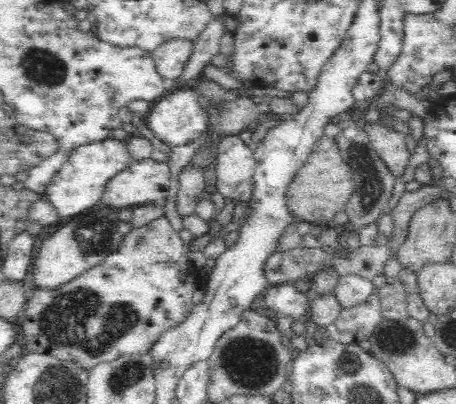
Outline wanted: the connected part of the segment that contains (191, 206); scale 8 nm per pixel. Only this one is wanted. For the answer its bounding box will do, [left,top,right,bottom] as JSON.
[175,167,204,220]

